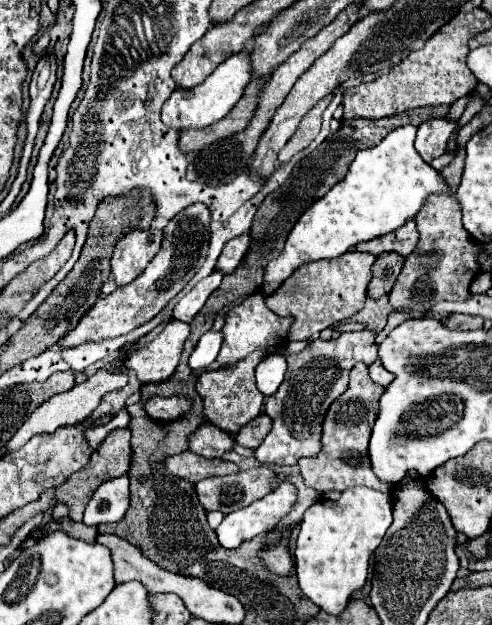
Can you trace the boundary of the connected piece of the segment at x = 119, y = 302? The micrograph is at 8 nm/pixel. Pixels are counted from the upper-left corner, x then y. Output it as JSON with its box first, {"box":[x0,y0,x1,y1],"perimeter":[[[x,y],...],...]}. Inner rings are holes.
{"box":[63,204,209,346],"perimeter":[[[191,204],[175,218],[171,218],[169,224],[163,228],[161,250],[155,254],[155,258],[149,262],[143,274],[139,274],[131,284],[119,286],[109,296],[97,300],[97,304],[79,320],[77,328],[65,336],[63,346],[77,346],[87,340],[115,338],[119,334],[131,332],[133,328],[157,316],[167,306],[167,302],[175,298],[183,290],[183,286],[195,276],[195,272],[203,266],[209,246],[209,234],[209,210],[205,204]]]}

